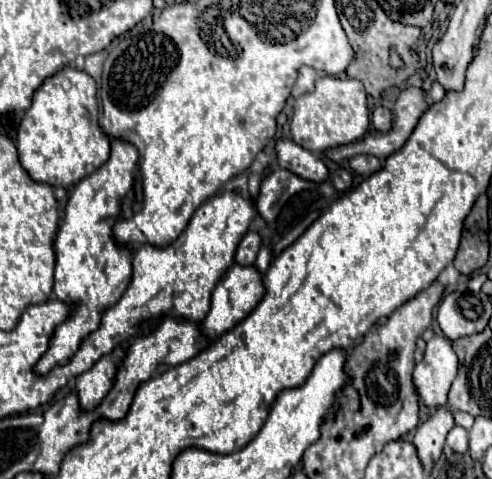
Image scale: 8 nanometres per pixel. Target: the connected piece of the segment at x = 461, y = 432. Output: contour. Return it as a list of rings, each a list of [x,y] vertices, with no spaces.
[[[454,426],[448,432],[446,444],[454,450],[454,452],[466,452],[468,450],[468,432],[462,426]]]

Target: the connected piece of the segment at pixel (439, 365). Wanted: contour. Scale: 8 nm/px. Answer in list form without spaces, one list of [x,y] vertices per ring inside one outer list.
[[[434,336],[426,344],[424,360],[416,364],[414,384],[420,392],[420,402],[426,406],[444,406],[450,384],[458,372],[458,356],[444,336]]]

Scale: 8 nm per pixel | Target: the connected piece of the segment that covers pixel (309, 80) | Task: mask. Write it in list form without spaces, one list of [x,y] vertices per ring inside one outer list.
[[[302,66],[302,68],[300,68],[300,74],[298,74],[298,80],[296,80],[294,86],[292,86],[292,98],[300,98],[302,94],[314,90],[316,78],[318,78],[318,74],[316,74],[314,68]]]

